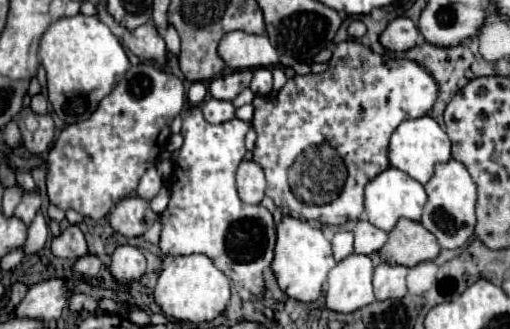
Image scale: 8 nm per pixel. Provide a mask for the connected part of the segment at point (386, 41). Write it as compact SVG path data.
M396 18L392 20L386 30L380 34L380 44L392 52L404 52L416 46L418 28L410 18Z

